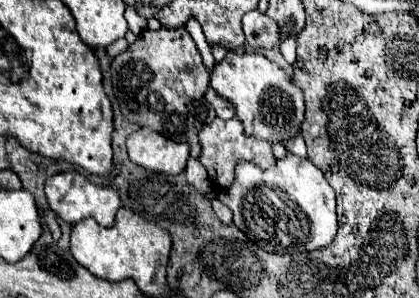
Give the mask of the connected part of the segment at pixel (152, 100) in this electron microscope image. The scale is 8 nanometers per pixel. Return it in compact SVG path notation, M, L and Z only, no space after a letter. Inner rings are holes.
M162 27L158 31L146 29L122 55L112 59L112 83L120 107L148 107L148 119L152 119L154 131L164 133L174 141L188 141L194 147L198 147L198 129L216 117L216 111L204 99L208 79L210 73L206 71L202 55L198 53L198 47L192 41L186 27L178 29Z

